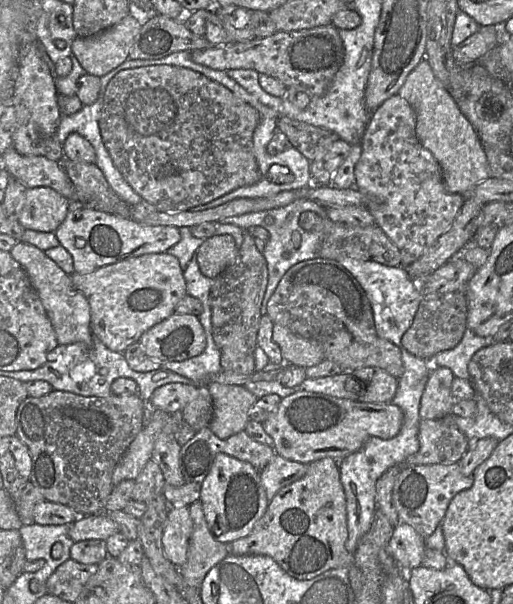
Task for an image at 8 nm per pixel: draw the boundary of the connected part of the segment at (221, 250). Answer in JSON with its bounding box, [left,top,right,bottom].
[196,235,238,279]

